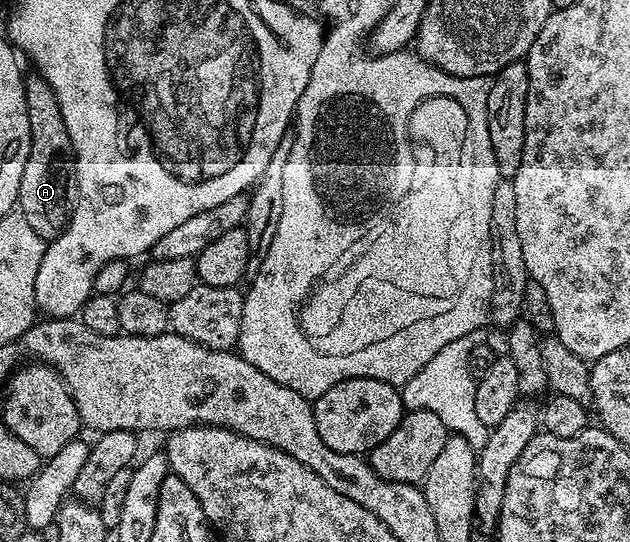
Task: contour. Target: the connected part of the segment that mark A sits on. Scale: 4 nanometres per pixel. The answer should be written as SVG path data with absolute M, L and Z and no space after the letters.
M32 76L25 82L25 108L29 112L29 136L31 137L31 151L29 160L25 160L25 172L21 172L21 188L17 203L18 213L29 220L29 228L37 232L44 240L60 238L71 223L71 214L75 211L79 197L79 187L75 184L75 159L73 144L69 140L69 128L65 128L65 120L61 116L61 104L57 104L57 96L53 88L45 79Z

